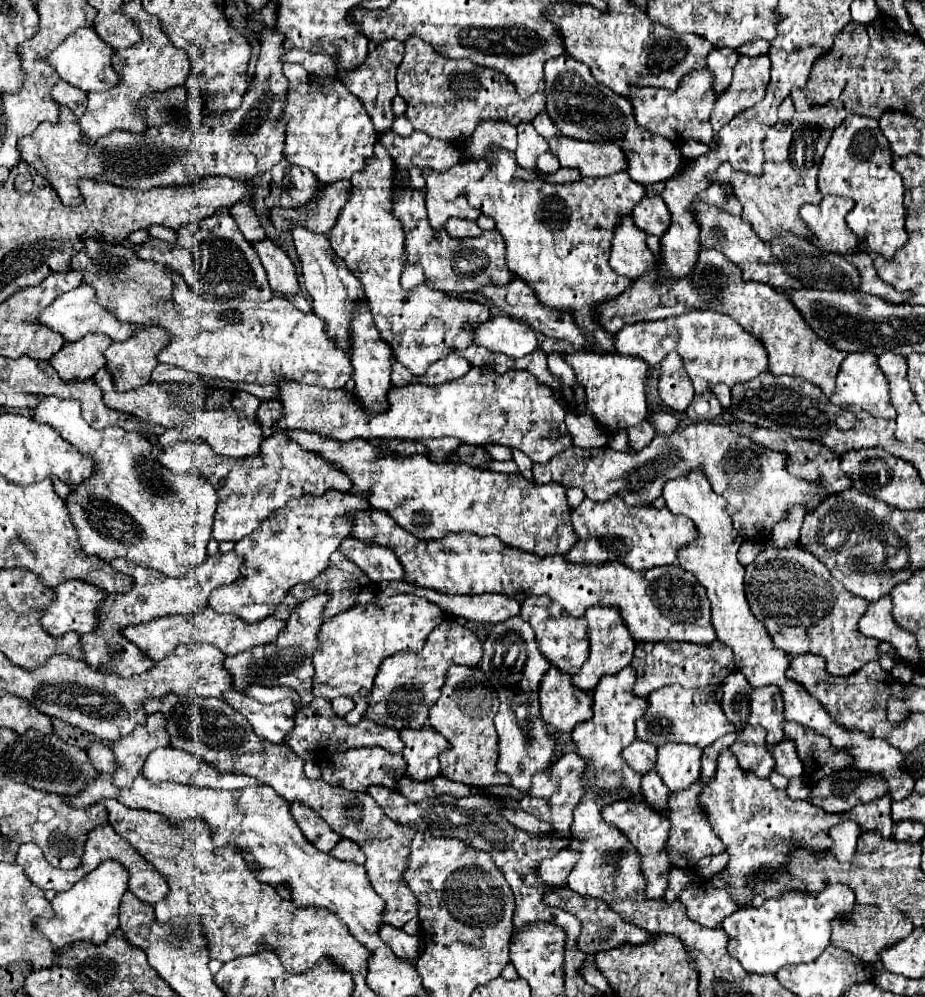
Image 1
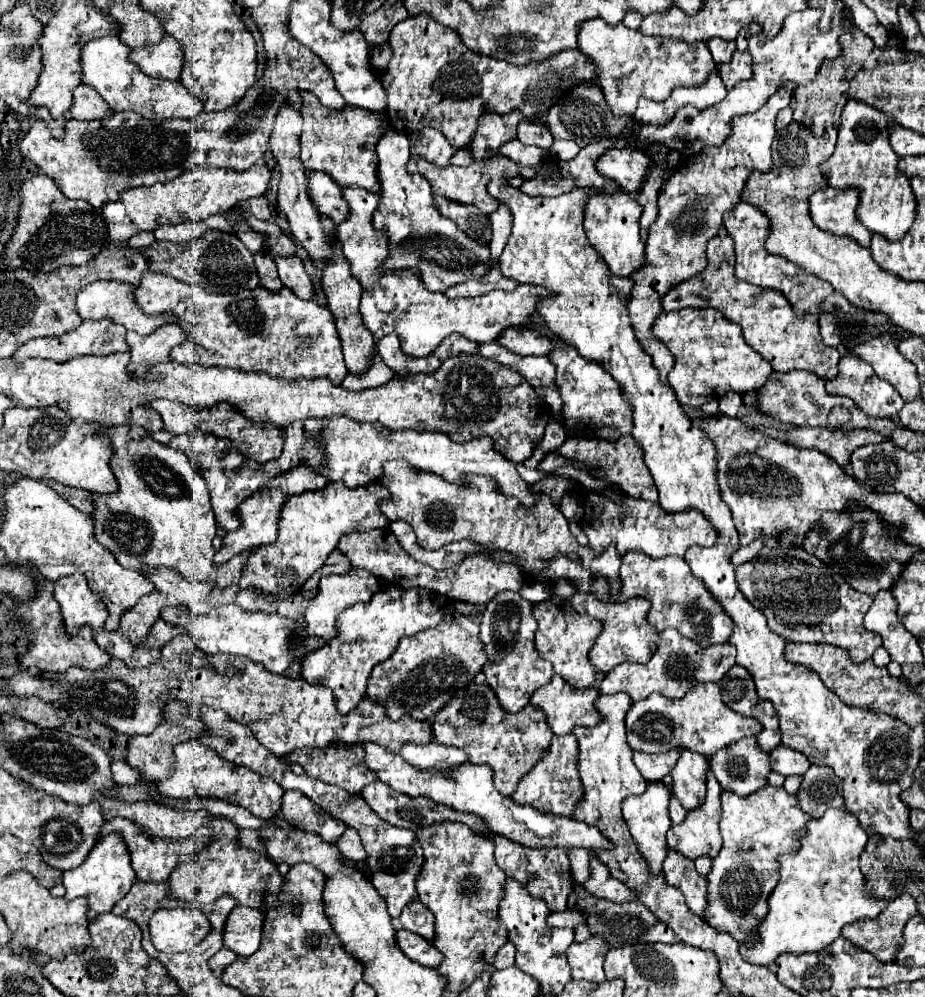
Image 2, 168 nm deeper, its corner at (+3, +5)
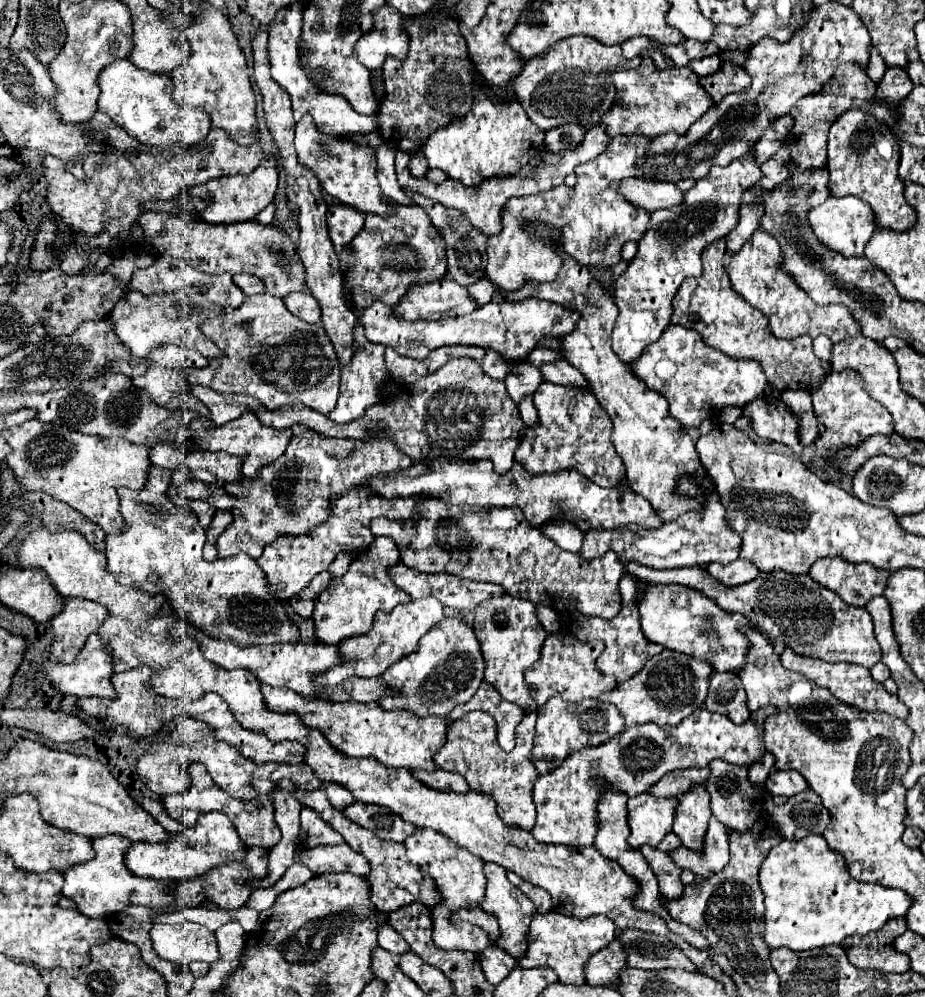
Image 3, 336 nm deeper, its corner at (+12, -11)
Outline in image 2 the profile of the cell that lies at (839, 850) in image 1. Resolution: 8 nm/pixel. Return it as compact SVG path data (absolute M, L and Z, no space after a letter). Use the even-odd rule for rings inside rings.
M828 808L822 818L808 822L808 836L802 838L798 854L778 856L780 880L768 896L768 914L756 926L758 942L740 942L740 956L754 966L770 966L784 954L818 954L830 946L844 924L860 918L876 918L888 902L876 900L862 878L858 858L868 842L858 818L846 808Z

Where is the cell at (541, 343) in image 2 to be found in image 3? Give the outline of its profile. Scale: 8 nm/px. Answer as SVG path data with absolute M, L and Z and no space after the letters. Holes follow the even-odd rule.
M559 360L555 364L543 364L539 370L543 378L553 384L573 384L577 388L589 390L585 376L581 376L581 372L577 372L577 368L573 368L567 360Z

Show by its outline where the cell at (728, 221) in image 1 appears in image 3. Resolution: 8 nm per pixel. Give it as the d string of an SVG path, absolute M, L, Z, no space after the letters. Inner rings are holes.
M759 230L753 234L749 242L745 242L745 246L735 256L731 256L731 260L725 266L733 290L769 318L769 330L773 332L773 336L793 340L805 334L811 338L825 334L833 340L833 344L837 344L841 340L861 334L861 326L855 322L849 308L845 308L843 304L829 304L829 306L815 304L809 298L809 294L803 292L803 288L793 280L793 276L789 276L781 268L781 262L783 252L777 240L767 232Z

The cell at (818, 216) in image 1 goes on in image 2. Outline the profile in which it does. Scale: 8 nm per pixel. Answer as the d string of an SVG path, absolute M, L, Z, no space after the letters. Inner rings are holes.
M826 188L810 196L810 216L814 224L826 232L848 236L862 246L870 246L870 230L856 218L858 192L856 188L834 190Z

